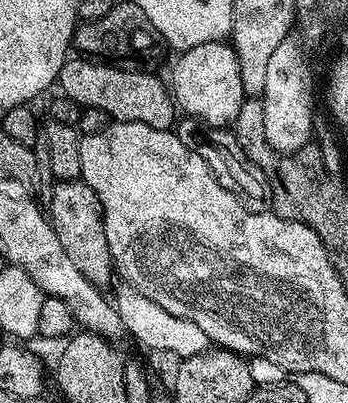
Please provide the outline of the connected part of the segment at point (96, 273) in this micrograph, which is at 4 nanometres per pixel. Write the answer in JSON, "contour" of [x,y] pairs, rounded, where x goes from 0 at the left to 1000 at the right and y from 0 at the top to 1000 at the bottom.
{"contour":[[[178,449],[164,462],[167,467],[144,484],[144,524],[138,514],[138,541],[155,558],[161,588],[172,588],[172,608],[184,608],[207,658],[218,658],[218,667],[230,667],[230,677],[241,677],[241,687],[256,702],[276,715],[305,717],[305,710],[325,692],[333,692],[333,665],[322,628],[310,618],[310,588],[299,578],[299,538],[293,536],[287,499],[250,454],[233,449]]]}

